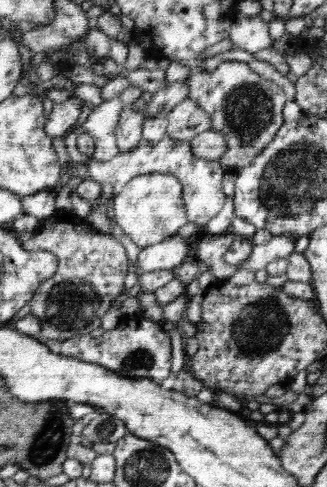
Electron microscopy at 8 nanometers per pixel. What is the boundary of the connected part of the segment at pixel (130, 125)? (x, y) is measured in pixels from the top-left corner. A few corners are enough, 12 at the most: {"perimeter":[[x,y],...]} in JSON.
{"perimeter":[[123,107],[115,127],[120,153],[135,149],[142,139],[144,114]]}

